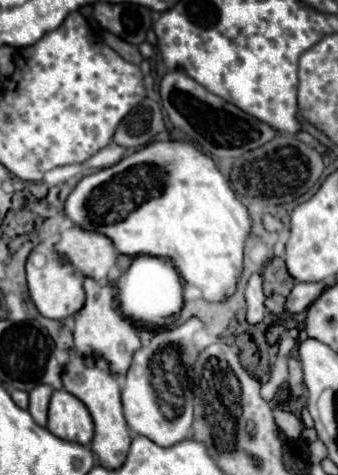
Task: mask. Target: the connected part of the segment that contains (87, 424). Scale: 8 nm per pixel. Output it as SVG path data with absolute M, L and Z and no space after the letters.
M55 390L49 402L49 432L61 440L89 446L93 438L93 420L81 400L67 390Z

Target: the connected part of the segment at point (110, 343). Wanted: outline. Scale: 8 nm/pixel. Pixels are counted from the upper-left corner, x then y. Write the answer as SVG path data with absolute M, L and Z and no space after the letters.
M85 278L85 294L87 302L81 312L75 314L75 350L85 356L87 364L95 364L99 358L107 360L109 370L113 374L125 374L129 370L133 352L141 348L141 340L137 338L137 330L131 326L127 318L121 316L115 302L113 286L99 286L95 280Z

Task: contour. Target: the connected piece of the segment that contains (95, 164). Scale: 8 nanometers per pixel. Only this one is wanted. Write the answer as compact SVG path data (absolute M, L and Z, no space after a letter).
M109 144L107 148L103 148L95 156L91 156L85 162L85 166L91 166L91 168L109 168L109 166L117 164L125 154L127 154L127 148L121 148L117 144Z

